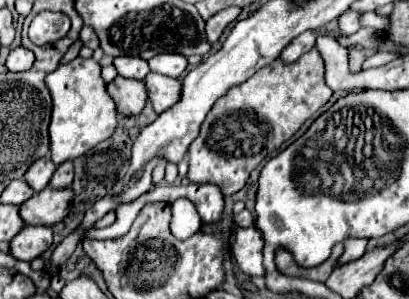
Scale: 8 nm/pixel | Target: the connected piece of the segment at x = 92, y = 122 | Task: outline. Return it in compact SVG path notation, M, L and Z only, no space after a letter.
M74 58L68 64L60 64L48 74L48 90L52 92L52 120L50 120L50 148L52 162L58 166L66 160L74 160L96 144L110 138L118 126L118 112L114 100L106 92L106 82L100 76L100 64L94 58Z

